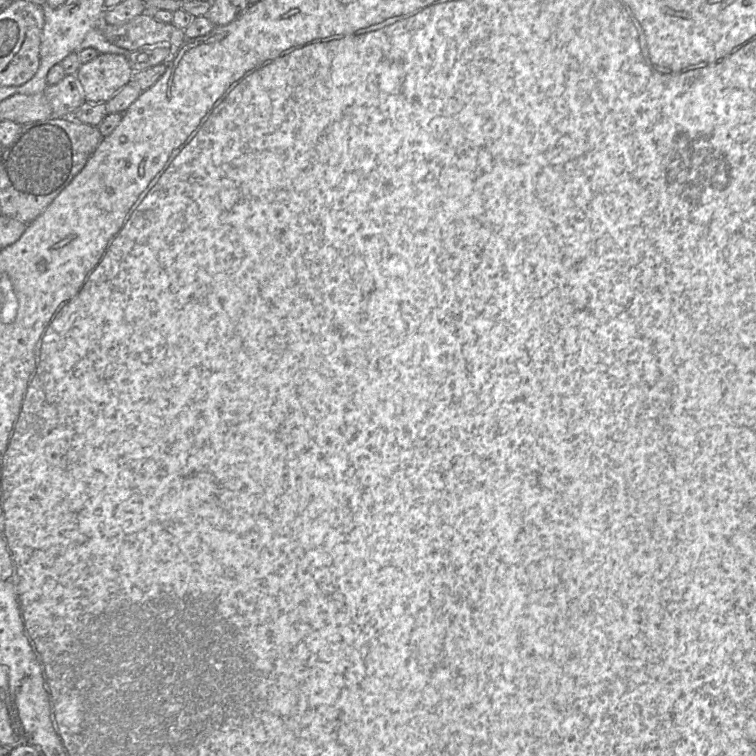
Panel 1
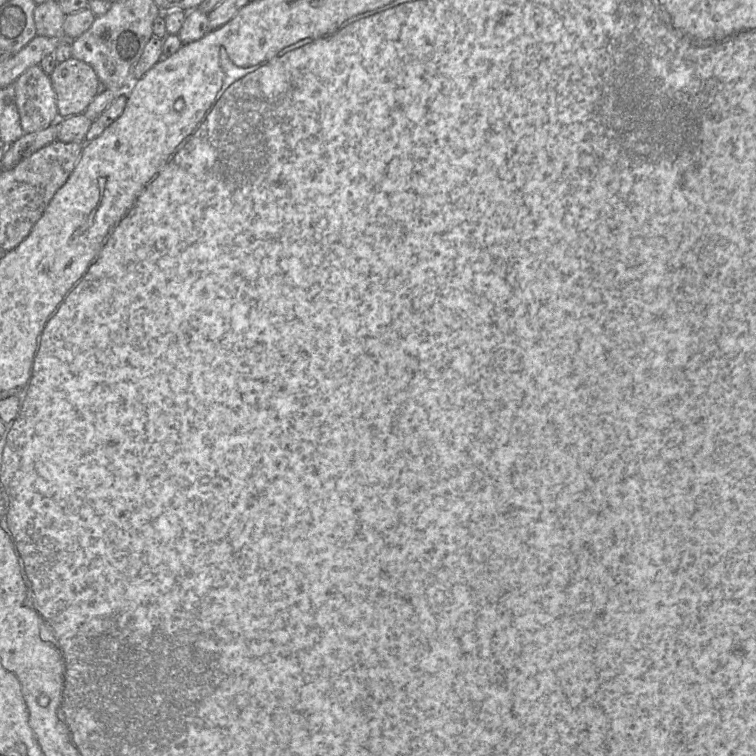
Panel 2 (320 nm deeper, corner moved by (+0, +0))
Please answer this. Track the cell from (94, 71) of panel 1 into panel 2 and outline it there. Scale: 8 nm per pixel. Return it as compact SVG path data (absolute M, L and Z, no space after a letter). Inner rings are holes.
M72 57L58 63L49 76L56 93L60 119L83 113L101 86L94 69Z

